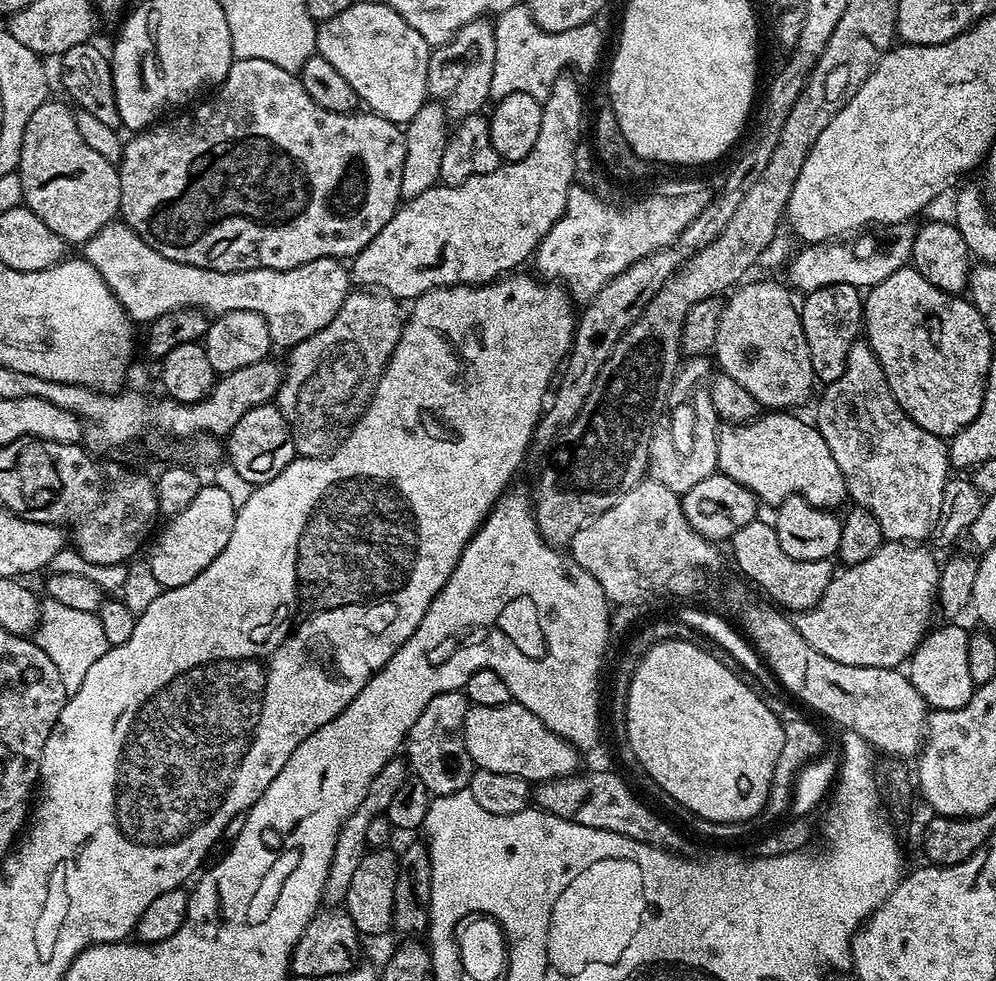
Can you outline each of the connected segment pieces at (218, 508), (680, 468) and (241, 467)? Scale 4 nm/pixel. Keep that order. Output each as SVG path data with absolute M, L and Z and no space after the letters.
M208 482L200 487L198 495L186 510L182 510L182 514L171 517L165 523L168 525L159 529L160 537L158 532L151 541L152 553L146 556L146 562L150 570L154 570L154 578L158 578L161 589L186 586L198 578L198 574L202 574L202 570L222 554L222 550L226 550L226 542L230 542L230 533L234 530L236 510L228 495L218 490L216 484Z
M707 355L685 359L664 403L664 413L652 429L647 475L678 494L688 492L690 486L698 486L702 478L710 478L718 472L718 417L710 398L713 375L714 364Z
M272 402L254 406L254 410L246 410L246 414L238 418L238 423L229 430L226 437L227 463L235 472L242 474L246 482L254 486L270 482L270 478L282 474L282 470L286 470L289 462L296 457L296 447L294 438L290 434L290 426L282 410Z

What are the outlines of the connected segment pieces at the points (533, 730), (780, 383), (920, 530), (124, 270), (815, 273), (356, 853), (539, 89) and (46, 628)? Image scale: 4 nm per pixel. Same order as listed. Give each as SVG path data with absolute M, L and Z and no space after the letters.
M515 702L502 706L469 706L464 741L476 768L494 770L494 774L514 774L514 778L529 782L570 776L581 767L581 753L577 749L551 732L526 706Z
M772 280L748 283L741 283L727 297L728 305L725 303L720 309L715 363L723 375L750 390L765 409L795 409L795 404L802 403L811 394L814 385L800 309L797 301L792 301L793 293L783 283L775 284Z
M863 338L850 346L842 378L827 385L823 391L814 423L822 438L826 438L826 446L830 446L834 462L838 462L838 470L842 470L848 500L855 507L870 510L870 514L878 518L878 526L882 526L885 541L927 541L938 516L938 506L942 504L942 490L950 479L948 444L941 437L930 434L930 430L922 430L922 426L918 426L918 422L911 420L902 406L898 406L874 350Z
M113 222L98 230L98 234L94 234L82 245L82 256L90 266L94 266L94 270L98 270L98 274L102 274L106 286L110 286L110 290L134 322L151 322L162 314L170 314L170 310L179 308L199 308L201 312L213 317L234 310L248 310L254 314L262 314L270 330L273 345L277 349L284 348L283 350L291 350L298 342L318 334L318 330L322 330L332 321L334 314L338 314L350 291L349 269L334 258L318 258L290 270L255 268L241 272L215 272L162 258L158 250L146 246L146 242L142 242L138 234L134 234L130 225L123 222Z
M908 222L893 227L889 231L892 233L888 236L888 244L882 245L881 248L876 248L874 237L864 235L856 238L861 240L856 240L853 244L825 242L801 247L801 252L788 264L789 281L787 280L787 283L797 293L800 291L800 294L807 294L831 284L849 284L861 290L878 286L882 278L890 278L890 274L894 274L911 261L916 231L917 229Z
M397 758L386 762L386 766L382 766L382 770L374 778L374 782L370 782L370 790L366 790L366 798L362 798L358 810L354 810L354 814L350 814L350 818L346 818L346 822L334 842L334 858L330 858L330 870L326 874L323 899L325 905L343 905L346 890L350 890L350 882L353 880L359 864L362 863L365 852L369 851L366 830L370 826L370 822L374 822L374 818L387 813L394 793L402 786L402 782L408 780L409 775L409 765L403 759Z
M523 3L499 13L494 20L494 78L490 78L491 99L498 101L503 96L521 92L543 102L558 77L569 70L577 73L590 71L599 62L600 47L604 44L604 36L598 25L599 23L593 22L574 30L547 32L542 30L542 26L538 26L538 22L534 22Z
M49 598L40 605L40 620L34 631L34 639L37 646L50 658L50 662L54 662L58 675L62 677L62 686L66 686L70 694L76 692L78 686L82 686L90 666L94 666L94 662L98 662L98 658L102 658L102 654L106 654L110 647L97 613L72 610Z

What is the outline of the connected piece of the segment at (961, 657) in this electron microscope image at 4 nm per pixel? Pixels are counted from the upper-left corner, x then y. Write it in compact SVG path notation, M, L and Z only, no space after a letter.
M948 622L944 625L945 628L934 628L925 635L906 664L906 675L914 690L922 694L929 709L938 712L958 710L966 706L974 691L969 669L970 632L964 629L960 622Z

